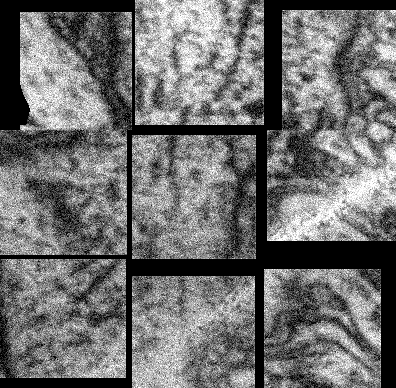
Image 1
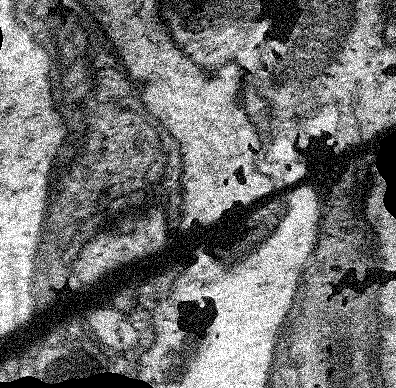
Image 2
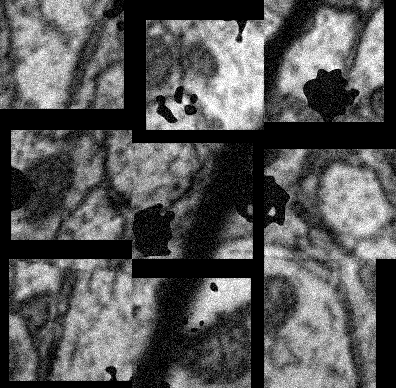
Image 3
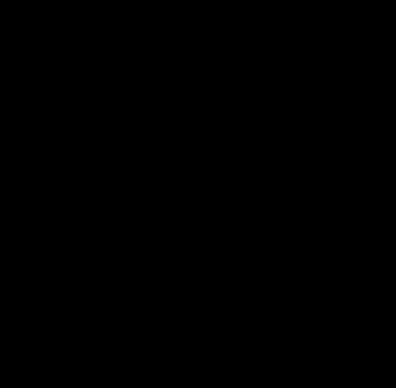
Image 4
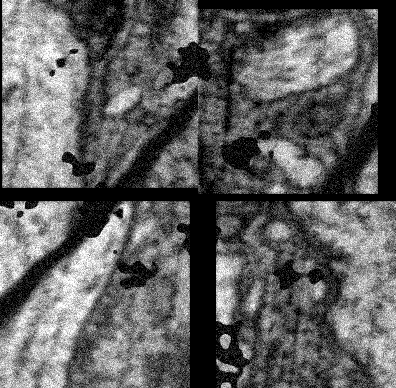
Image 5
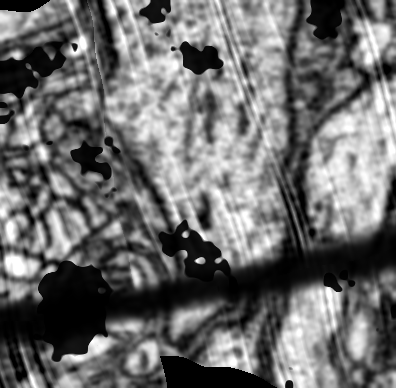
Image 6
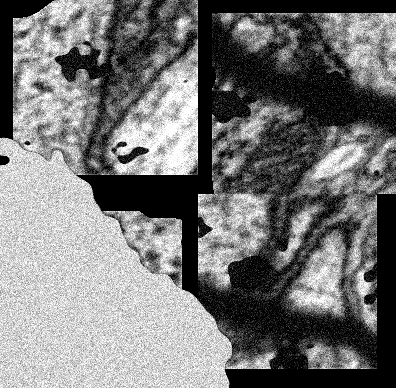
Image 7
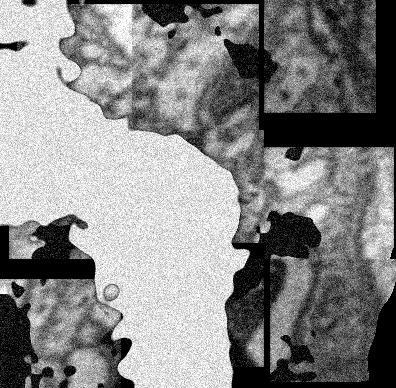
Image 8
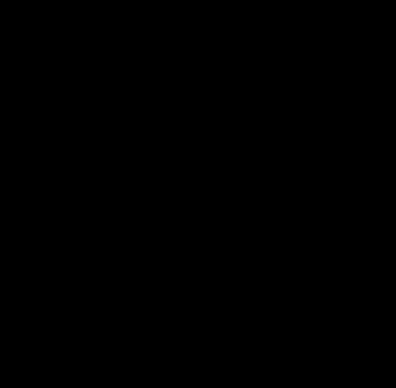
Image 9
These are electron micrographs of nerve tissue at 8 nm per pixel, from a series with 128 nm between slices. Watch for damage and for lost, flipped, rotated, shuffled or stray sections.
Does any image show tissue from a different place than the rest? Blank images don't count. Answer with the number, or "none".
3

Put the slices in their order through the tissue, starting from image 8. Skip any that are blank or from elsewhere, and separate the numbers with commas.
8, 2, 5, 6, 7, 1

